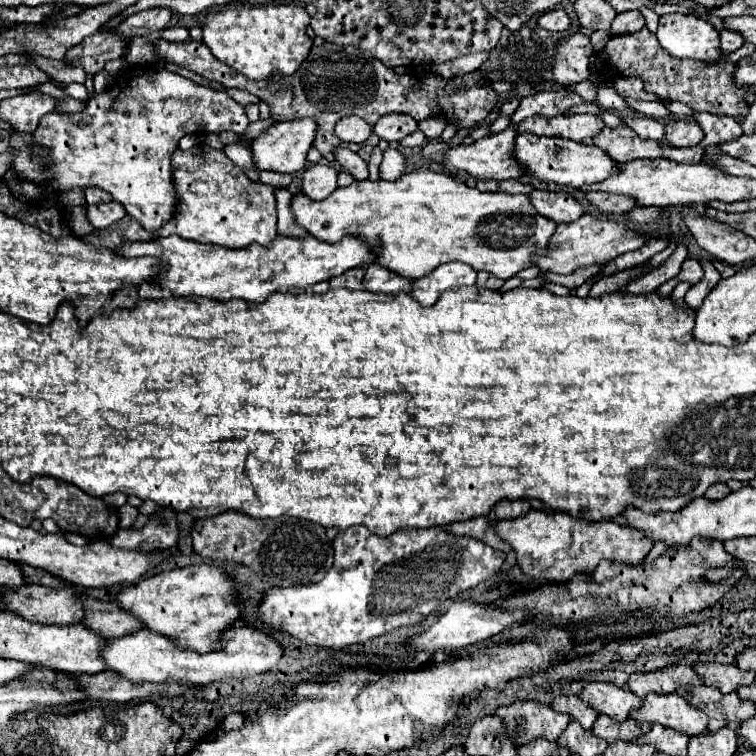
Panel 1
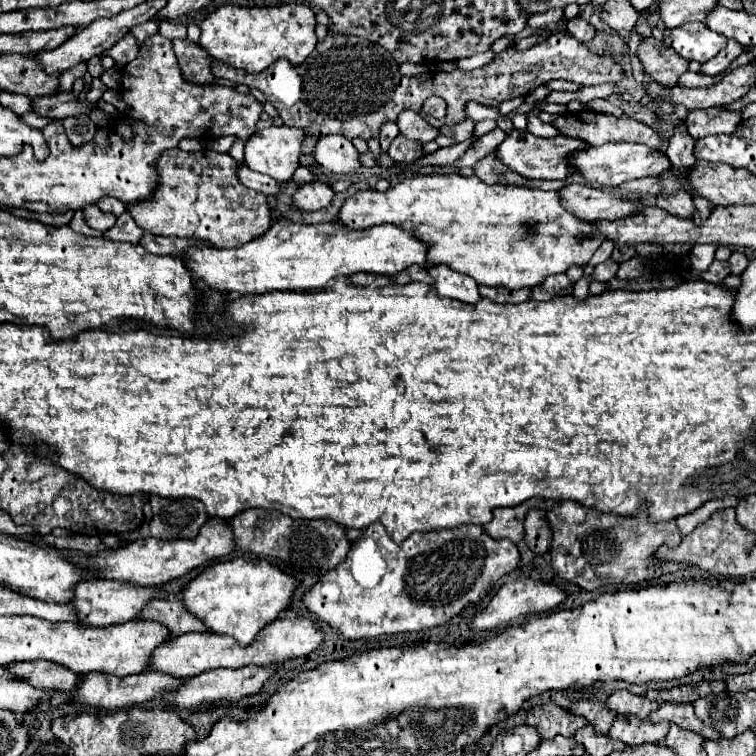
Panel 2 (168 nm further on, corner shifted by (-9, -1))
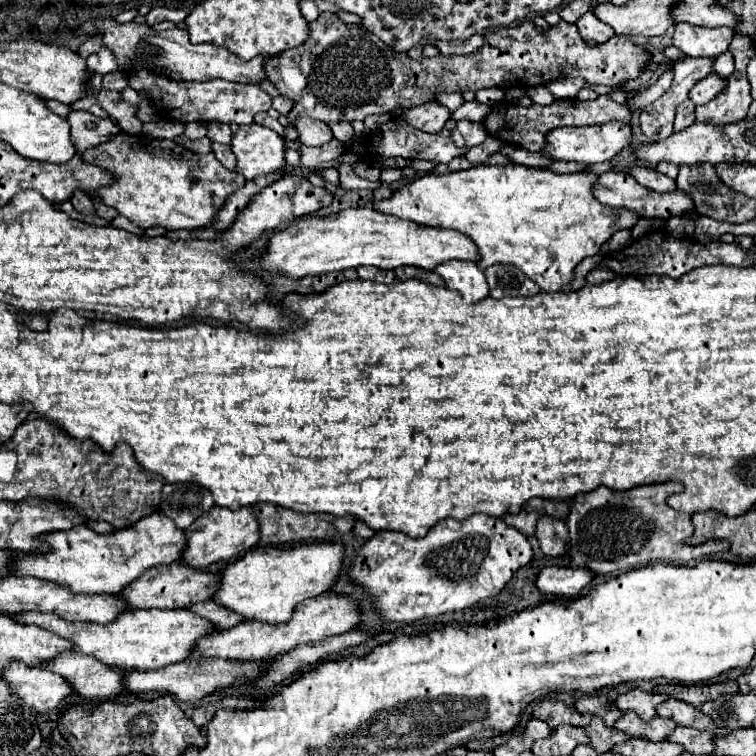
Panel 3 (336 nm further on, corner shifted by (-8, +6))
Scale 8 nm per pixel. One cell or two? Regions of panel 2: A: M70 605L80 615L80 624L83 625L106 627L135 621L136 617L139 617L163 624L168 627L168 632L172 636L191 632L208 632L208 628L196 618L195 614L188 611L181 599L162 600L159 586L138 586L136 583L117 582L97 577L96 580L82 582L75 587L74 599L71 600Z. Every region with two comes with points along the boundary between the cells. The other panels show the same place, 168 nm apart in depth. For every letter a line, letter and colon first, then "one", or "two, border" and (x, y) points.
A: two, border (161, 600), (152, 599), (142, 609), (139, 616)

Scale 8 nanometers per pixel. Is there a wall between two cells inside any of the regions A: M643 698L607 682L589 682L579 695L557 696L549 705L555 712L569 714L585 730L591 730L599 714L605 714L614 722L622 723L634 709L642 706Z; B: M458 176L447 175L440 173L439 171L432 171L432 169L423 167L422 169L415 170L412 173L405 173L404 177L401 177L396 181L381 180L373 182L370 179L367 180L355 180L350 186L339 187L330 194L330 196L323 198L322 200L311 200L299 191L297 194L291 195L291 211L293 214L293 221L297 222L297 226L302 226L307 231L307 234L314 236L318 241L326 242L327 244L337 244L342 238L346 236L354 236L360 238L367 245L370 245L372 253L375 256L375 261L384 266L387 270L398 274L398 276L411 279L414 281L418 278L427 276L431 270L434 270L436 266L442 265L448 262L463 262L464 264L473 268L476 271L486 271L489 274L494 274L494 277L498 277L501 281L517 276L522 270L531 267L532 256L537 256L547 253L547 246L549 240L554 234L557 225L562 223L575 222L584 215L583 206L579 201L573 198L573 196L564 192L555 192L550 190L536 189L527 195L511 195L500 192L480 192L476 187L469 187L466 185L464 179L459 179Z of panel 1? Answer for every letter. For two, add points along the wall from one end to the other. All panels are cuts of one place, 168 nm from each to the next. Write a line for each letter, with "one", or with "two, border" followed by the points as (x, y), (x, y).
A: two, border (579, 695), (583, 701), (599, 713)
B: two, border (527, 194), (531, 205), (556, 225)

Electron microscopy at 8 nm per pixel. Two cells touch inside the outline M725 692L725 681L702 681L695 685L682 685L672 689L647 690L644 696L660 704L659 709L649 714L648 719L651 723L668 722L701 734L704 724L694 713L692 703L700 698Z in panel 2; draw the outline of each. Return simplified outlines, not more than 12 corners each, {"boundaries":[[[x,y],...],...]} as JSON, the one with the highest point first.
{"boundaries":[[[725,681],[647,690],[647,699],[693,703],[710,695],[725,694]],[[661,703],[651,723],[668,722],[700,734],[691,703]]]}

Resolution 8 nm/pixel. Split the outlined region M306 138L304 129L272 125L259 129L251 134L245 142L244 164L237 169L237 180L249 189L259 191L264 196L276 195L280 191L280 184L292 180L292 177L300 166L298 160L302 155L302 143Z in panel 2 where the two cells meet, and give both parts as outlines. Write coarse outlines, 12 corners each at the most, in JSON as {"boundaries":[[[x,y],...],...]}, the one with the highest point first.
{"boundaries":[[[272,125],[245,142],[244,166],[292,180],[306,131]],[[238,167],[239,183],[249,189],[275,196],[280,191],[276,179]]]}

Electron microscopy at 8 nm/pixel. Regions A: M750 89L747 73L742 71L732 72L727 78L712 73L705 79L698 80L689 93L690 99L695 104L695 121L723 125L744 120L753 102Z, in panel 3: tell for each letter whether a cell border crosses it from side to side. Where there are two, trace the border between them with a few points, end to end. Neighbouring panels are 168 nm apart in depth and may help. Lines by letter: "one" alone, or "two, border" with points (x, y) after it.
A: two, border (727, 78), (724, 87), (715, 96), (706, 103), (695, 105)

